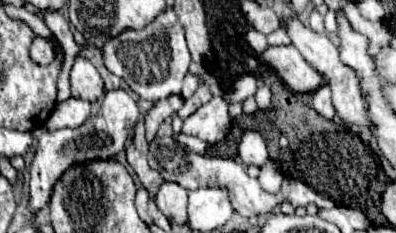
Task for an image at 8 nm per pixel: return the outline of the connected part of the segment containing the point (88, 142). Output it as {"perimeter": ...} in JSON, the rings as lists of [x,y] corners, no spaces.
{"perimeter":[[[112,89],[106,93],[98,115],[90,117],[84,125],[76,129],[58,129],[58,131],[48,131],[46,127],[34,129],[32,135],[38,141],[38,147],[30,165],[28,211],[36,217],[50,203],[54,185],[62,179],[62,173],[66,173],[66,169],[82,165],[86,161],[112,159],[116,153],[120,153],[126,147],[126,141],[130,139],[136,119],[138,119],[136,101],[124,89]]]}

